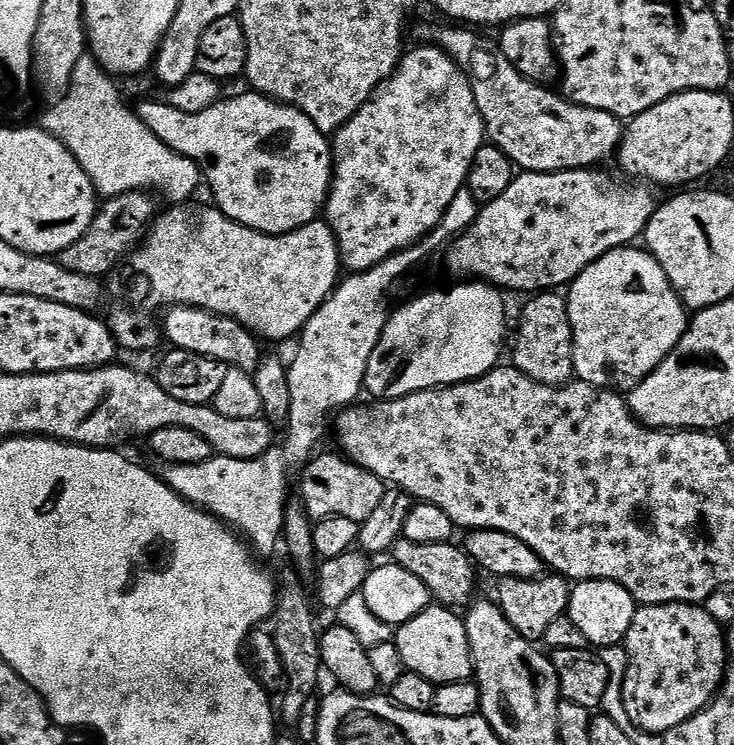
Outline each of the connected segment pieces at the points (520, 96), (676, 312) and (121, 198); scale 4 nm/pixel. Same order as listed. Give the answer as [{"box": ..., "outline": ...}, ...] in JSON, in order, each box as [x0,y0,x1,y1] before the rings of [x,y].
[{"box":[420,24,625,172],"outline":[[[424,24],[420,32],[424,36],[433,36],[435,47],[441,48],[455,64],[467,74],[472,81],[474,98],[478,102],[478,110],[484,119],[484,130],[487,139],[497,144],[505,152],[517,169],[526,172],[572,172],[576,168],[592,168],[599,160],[615,153],[624,139],[625,125],[619,116],[606,110],[594,110],[581,104],[573,104],[565,100],[559,91],[551,92],[543,83],[528,80],[502,54],[499,43],[488,36],[479,36],[479,31],[468,26],[452,26],[456,28],[435,28],[432,24]]]},{"box":[567,246,689,390],"outline":[[[640,246],[615,248],[602,254],[602,258],[586,266],[586,270],[582,270],[582,274],[578,274],[567,289],[572,327],[572,371],[581,384],[593,384],[596,388],[615,386],[620,390],[635,388],[672,353],[689,326],[689,309],[672,289],[666,270],[662,270],[651,252],[636,247]]]},{"box":[59,190,158,278],"outline":[[[148,190],[107,197],[103,201],[102,210],[97,211],[96,217],[90,222],[86,234],[82,234],[78,242],[59,252],[60,264],[74,274],[104,278],[112,267],[115,269],[139,245],[152,227],[158,215],[155,199],[157,200],[157,197]]]}]

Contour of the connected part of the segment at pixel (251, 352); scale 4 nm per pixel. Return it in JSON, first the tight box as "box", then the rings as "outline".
{"box":[162,306,262,374],"outline":[[[173,306],[167,309],[162,316],[162,336],[165,341],[172,343],[169,345],[173,349],[181,348],[187,352],[202,354],[228,365],[229,368],[237,368],[249,374],[255,372],[262,359],[261,341],[246,326],[242,326],[234,318],[214,314],[204,308]]]}

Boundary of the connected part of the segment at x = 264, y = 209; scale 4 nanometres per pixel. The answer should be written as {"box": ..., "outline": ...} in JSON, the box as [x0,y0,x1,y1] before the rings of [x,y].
{"box":[138,90,332,236],"outline":[[[247,90],[241,96],[232,96],[221,98],[216,101],[214,106],[210,106],[206,110],[202,110],[198,114],[190,114],[183,112],[174,107],[174,105],[161,102],[155,104],[154,101],[148,100],[141,108],[138,108],[140,121],[144,123],[152,133],[160,139],[166,146],[170,146],[170,150],[174,150],[183,156],[189,156],[195,164],[199,164],[203,179],[212,187],[211,199],[214,201],[215,207],[219,208],[225,216],[229,216],[234,222],[238,222],[242,226],[246,226],[250,230],[258,230],[262,234],[270,234],[277,236],[278,234],[286,234],[298,230],[302,226],[309,224],[311,220],[317,219],[325,211],[328,202],[328,192],[332,189],[332,145],[329,137],[318,130],[318,126],[314,126],[314,122],[310,122],[310,118],[306,118],[306,114],[302,110],[298,110],[292,104],[281,104],[279,100],[274,100],[266,96],[261,96],[255,90]]]}

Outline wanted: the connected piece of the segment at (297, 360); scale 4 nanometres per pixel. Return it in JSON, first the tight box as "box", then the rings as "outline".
{"box":[162,186,480,556],"outline":[[[467,186],[460,188],[450,202],[442,222],[434,231],[429,232],[417,244],[396,252],[384,259],[383,262],[367,271],[355,272],[347,275],[332,292],[331,296],[324,301],[308,320],[301,332],[294,360],[289,363],[287,381],[290,382],[290,414],[286,431],[288,441],[284,448],[274,446],[266,454],[249,460],[238,458],[226,458],[225,456],[213,455],[211,460],[201,464],[173,464],[165,467],[162,479],[176,491],[184,500],[189,500],[196,508],[203,508],[211,516],[216,516],[225,524],[231,526],[257,553],[264,556],[272,556],[276,552],[276,544],[281,543],[284,534],[284,510],[290,503],[288,497],[288,471],[291,468],[299,469],[308,463],[313,455],[316,440],[324,436],[324,420],[326,414],[338,412],[353,405],[360,392],[364,390],[366,370],[370,355],[374,352],[381,338],[381,330],[385,328],[387,313],[383,312],[386,304],[386,292],[390,291],[408,272],[428,259],[432,253],[440,251],[451,243],[457,236],[468,229],[477,218],[480,205],[471,194]]]}

